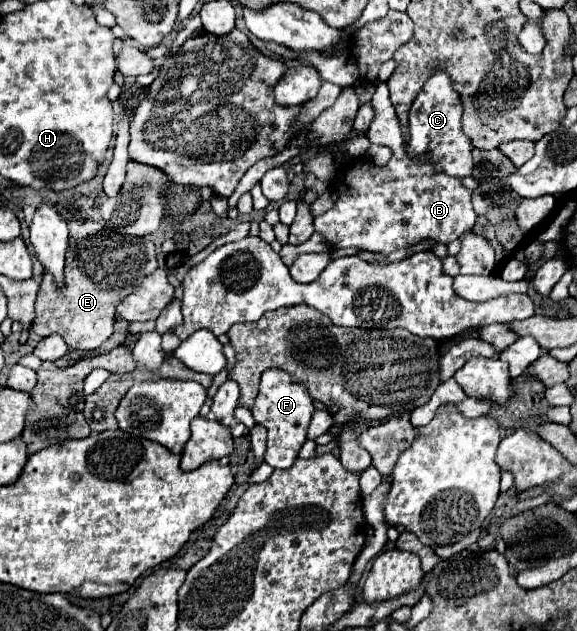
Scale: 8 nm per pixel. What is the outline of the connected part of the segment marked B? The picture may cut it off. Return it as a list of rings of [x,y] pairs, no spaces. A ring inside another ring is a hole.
[[[385,84],[377,86],[373,110],[375,120],[367,130],[369,142],[389,146],[393,158],[387,166],[375,166],[369,160],[355,160],[351,166],[339,169],[330,186],[336,192],[341,186],[339,198],[329,212],[315,218],[315,232],[319,232],[333,250],[359,248],[391,254],[399,248],[413,246],[423,238],[449,244],[465,230],[471,230],[477,218],[471,206],[471,190],[463,188],[459,178],[435,172],[433,166],[425,166],[425,162],[411,162],[405,154],[401,122]]]

